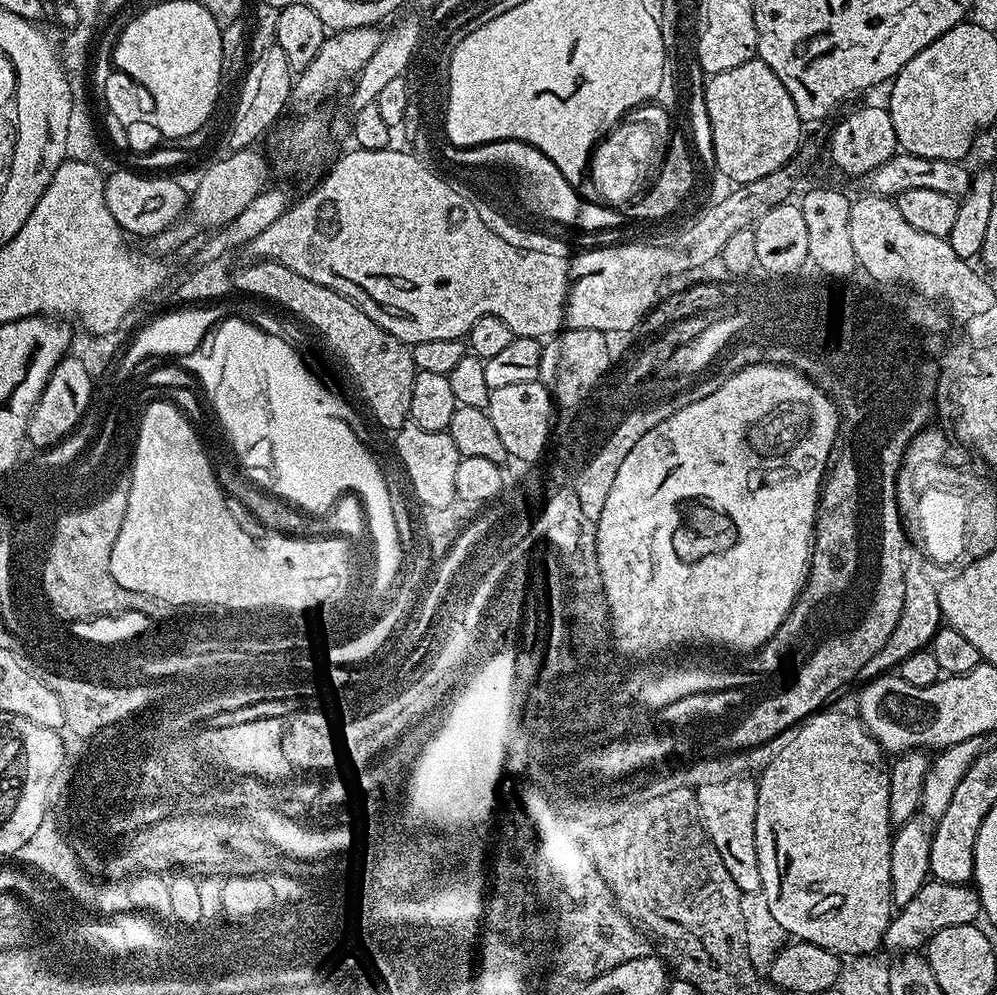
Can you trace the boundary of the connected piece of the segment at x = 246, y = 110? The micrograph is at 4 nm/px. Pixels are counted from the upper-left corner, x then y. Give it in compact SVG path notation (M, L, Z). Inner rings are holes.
M272 44L270 50L262 50L262 54L255 57L243 73L242 83L239 85L240 97L232 112L232 129L228 132L227 147L235 150L255 145L255 140L283 114L284 107L289 107L293 83L294 73L290 62L286 62L282 46Z

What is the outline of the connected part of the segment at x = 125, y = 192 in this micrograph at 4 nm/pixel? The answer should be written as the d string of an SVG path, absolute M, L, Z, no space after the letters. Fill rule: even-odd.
M120 168L117 172L108 172L105 179L106 205L125 233L151 238L183 217L190 196L178 181L168 177L171 175L129 171Z

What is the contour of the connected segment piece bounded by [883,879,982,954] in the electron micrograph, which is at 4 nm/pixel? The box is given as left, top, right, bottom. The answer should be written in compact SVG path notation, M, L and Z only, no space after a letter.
M929 879L928 883L922 886L922 890L918 890L918 894L910 898L910 902L899 905L898 911L888 924L883 947L889 948L892 954L919 953L928 939L938 934L938 930L946 930L946 926L976 924L981 916L980 895L976 893L975 887Z

